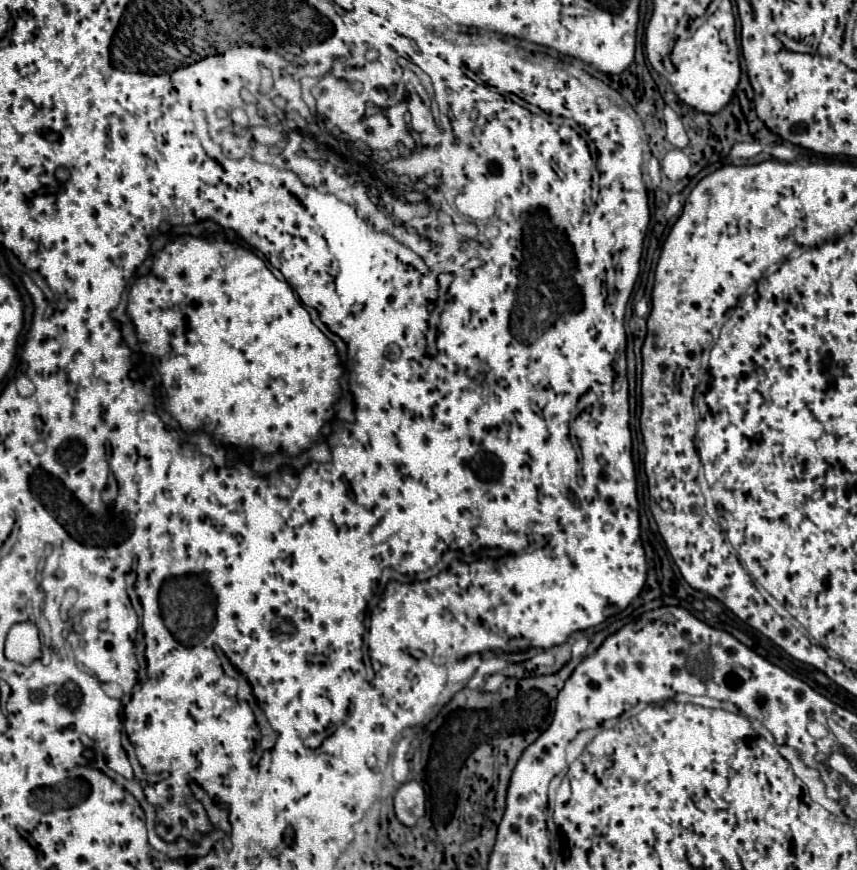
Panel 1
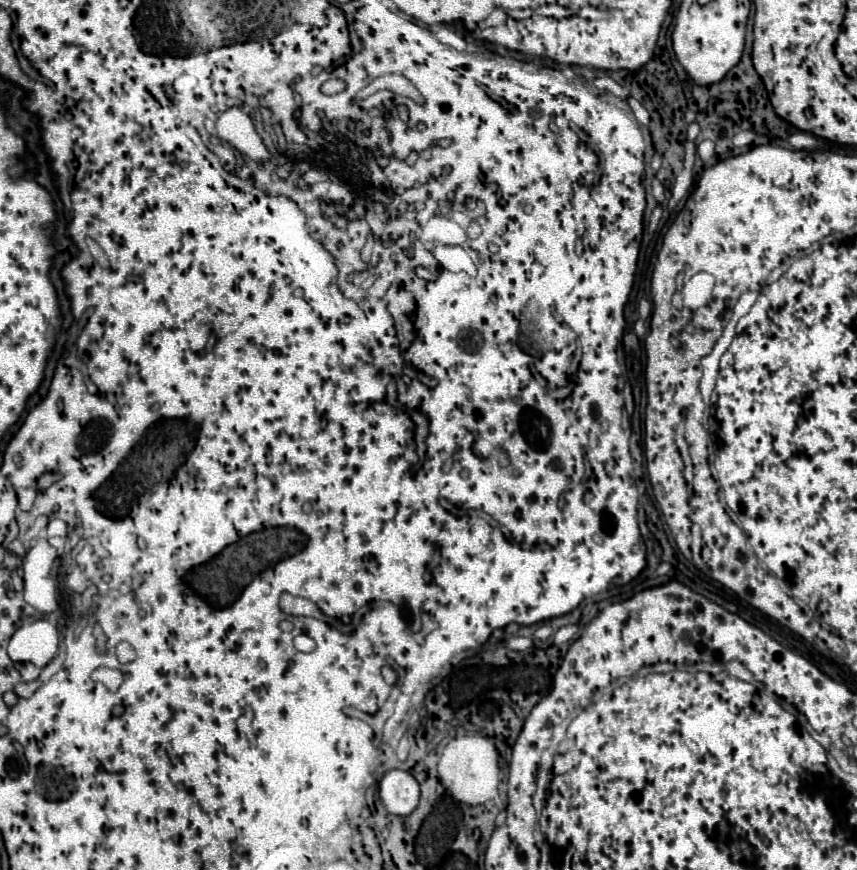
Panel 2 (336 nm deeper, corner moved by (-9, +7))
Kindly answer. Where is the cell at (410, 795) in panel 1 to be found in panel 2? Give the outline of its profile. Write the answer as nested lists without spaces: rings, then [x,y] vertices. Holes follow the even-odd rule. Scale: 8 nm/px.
[[[390,770],[378,784],[378,794],[384,808],[396,816],[408,816],[418,806],[420,786],[404,770]]]

